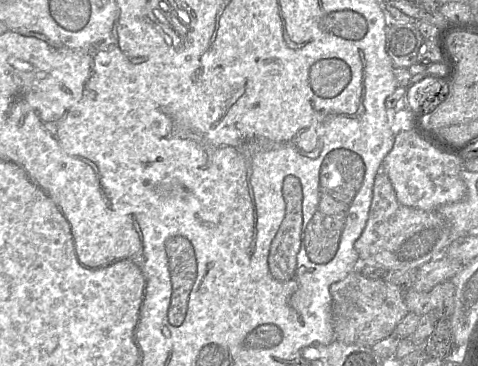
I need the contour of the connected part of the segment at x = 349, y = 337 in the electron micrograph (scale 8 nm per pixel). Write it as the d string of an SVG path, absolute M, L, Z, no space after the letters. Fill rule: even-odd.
M352 271L343 280L331 284L332 323L335 339L349 345L370 346L390 336L409 312L404 291L383 279L364 277Z

